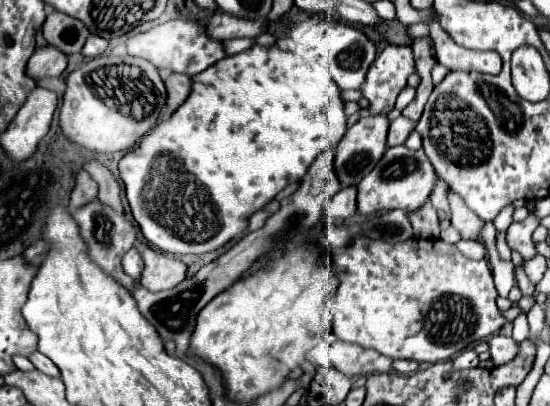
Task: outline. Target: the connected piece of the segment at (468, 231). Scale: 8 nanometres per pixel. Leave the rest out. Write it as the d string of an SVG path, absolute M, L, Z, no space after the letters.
M448 189L446 193L450 201L452 225L460 231L462 239L480 239L480 231L484 227L480 217L472 209L468 209L468 205L462 201L462 197L458 197L458 193L454 193L452 189Z

